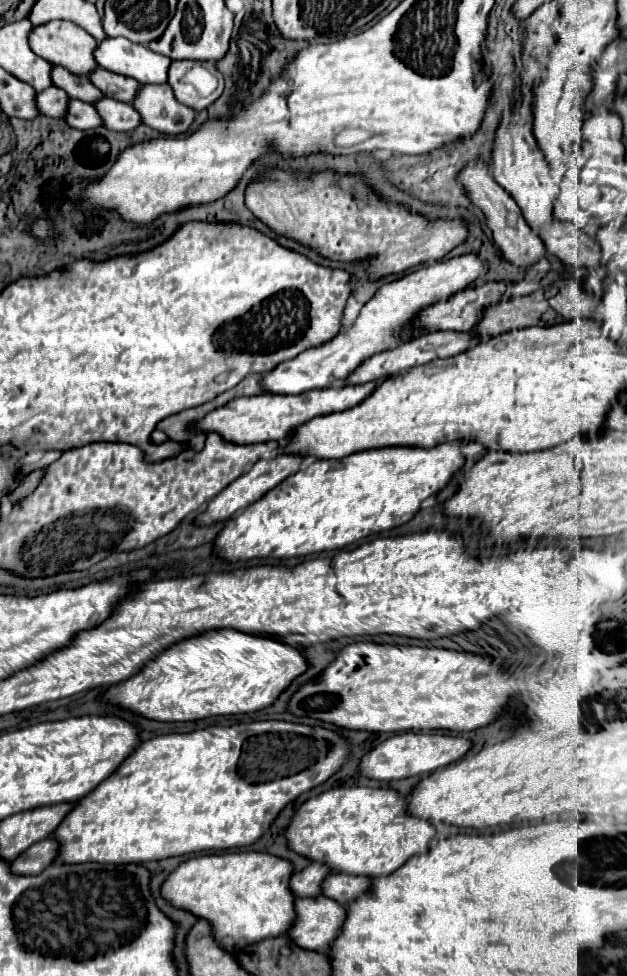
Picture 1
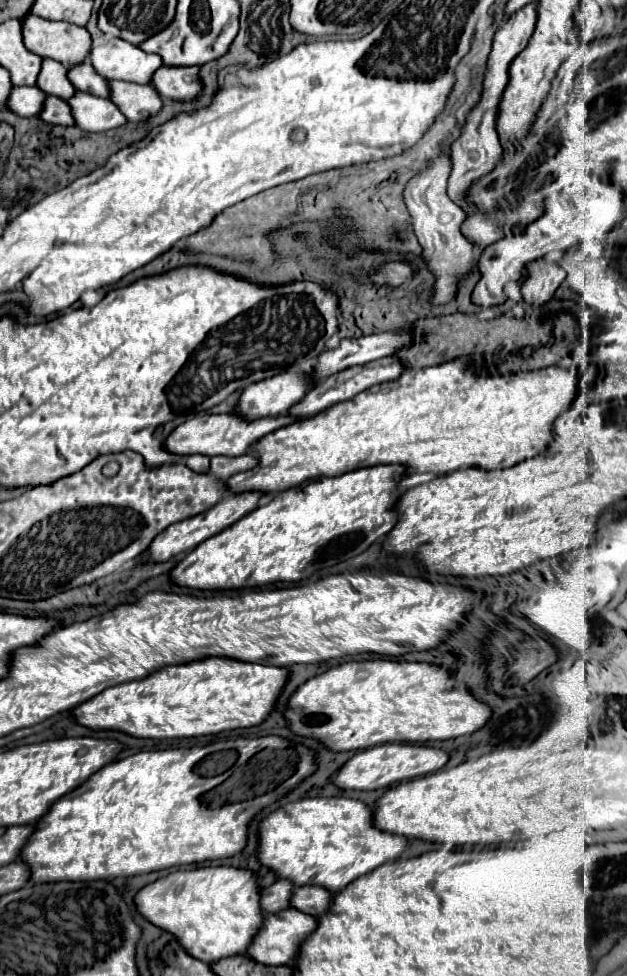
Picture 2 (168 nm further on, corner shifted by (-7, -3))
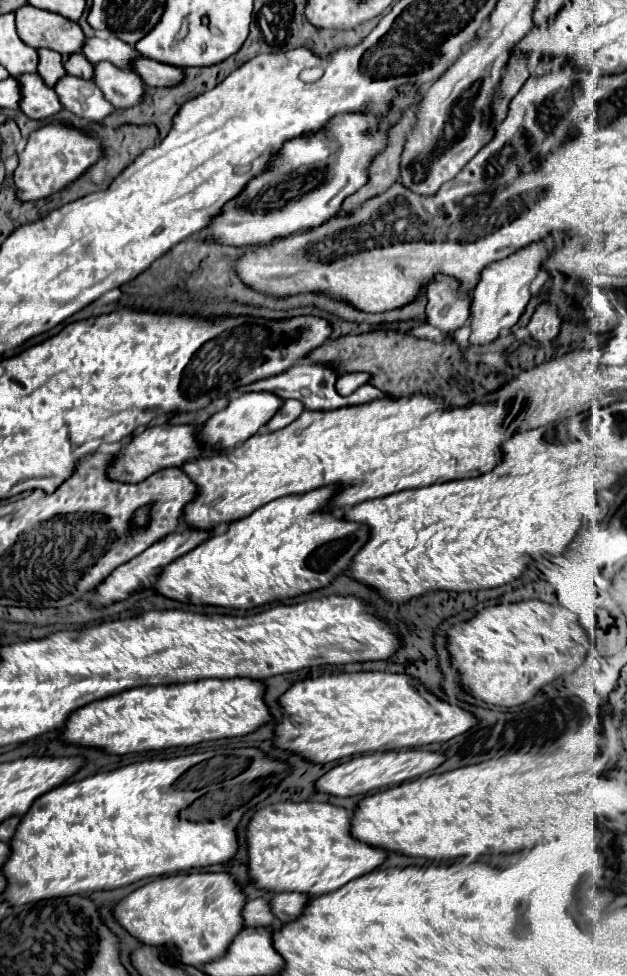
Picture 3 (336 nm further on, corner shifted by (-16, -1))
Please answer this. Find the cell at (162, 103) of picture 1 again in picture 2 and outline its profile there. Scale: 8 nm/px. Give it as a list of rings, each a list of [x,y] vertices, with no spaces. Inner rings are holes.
[[[109,82],[111,100],[119,104],[119,110],[129,122],[147,122],[163,110],[163,98],[153,86],[141,86],[133,82]]]

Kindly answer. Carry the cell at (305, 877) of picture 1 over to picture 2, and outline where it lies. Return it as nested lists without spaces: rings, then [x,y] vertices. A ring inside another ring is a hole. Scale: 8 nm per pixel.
[[[277,880],[273,886],[267,886],[263,888],[263,894],[261,894],[261,906],[265,912],[277,912],[277,910],[283,910],[289,906],[289,900],[293,890],[297,886],[289,880]]]

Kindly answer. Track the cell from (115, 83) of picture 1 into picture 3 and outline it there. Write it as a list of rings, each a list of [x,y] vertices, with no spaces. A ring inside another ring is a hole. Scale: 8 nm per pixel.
[[[70,54],[64,60],[64,70],[78,78],[92,78],[92,74],[94,74],[94,66],[82,54]]]

